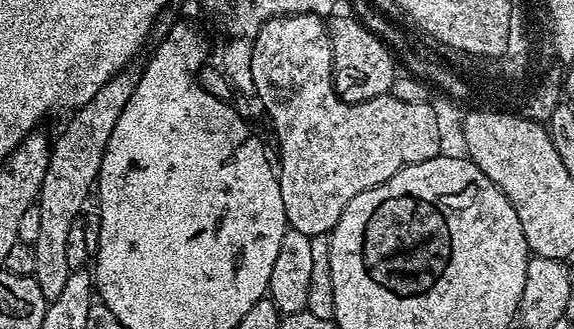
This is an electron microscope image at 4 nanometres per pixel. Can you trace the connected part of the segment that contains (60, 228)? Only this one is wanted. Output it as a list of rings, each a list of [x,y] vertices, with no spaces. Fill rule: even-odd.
[[[123,70],[114,75],[96,92],[96,96],[92,98],[91,102],[86,103],[84,107],[75,109],[71,120],[63,126],[62,133],[58,137],[56,135],[53,137],[48,170],[44,174],[42,189],[36,201],[40,210],[40,234],[37,235],[37,239],[32,245],[36,254],[36,270],[33,277],[40,286],[40,290],[44,290],[47,301],[54,300],[56,294],[60,294],[60,290],[64,290],[65,284],[68,283],[72,271],[68,262],[68,230],[72,226],[72,222],[76,222],[83,215],[82,203],[89,196],[91,199],[92,193],[95,191],[100,162],[104,158],[108,138],[112,138],[112,130],[116,126],[116,121],[123,112],[124,106],[128,104],[137,84],[137,75],[132,73],[133,71]]]

